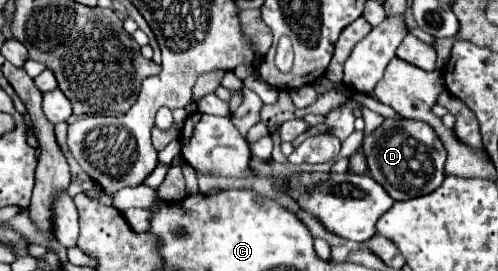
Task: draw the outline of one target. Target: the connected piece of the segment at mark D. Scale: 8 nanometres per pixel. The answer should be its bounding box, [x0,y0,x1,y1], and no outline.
[361,118,447,200]

